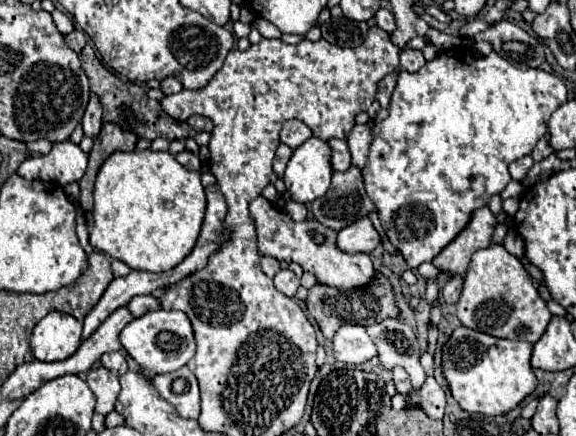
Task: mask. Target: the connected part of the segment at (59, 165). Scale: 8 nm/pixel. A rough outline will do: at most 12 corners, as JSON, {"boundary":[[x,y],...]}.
{"boundary":[[65,140],[47,156],[27,158],[25,180],[79,182],[87,154]]}

